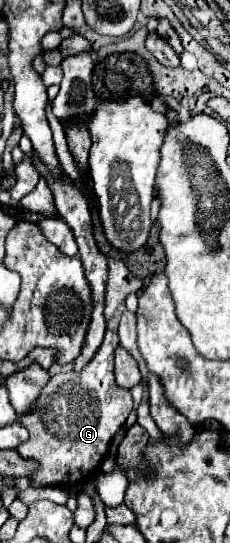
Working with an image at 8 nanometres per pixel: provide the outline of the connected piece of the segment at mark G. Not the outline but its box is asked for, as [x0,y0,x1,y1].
[17,329,133,487]

